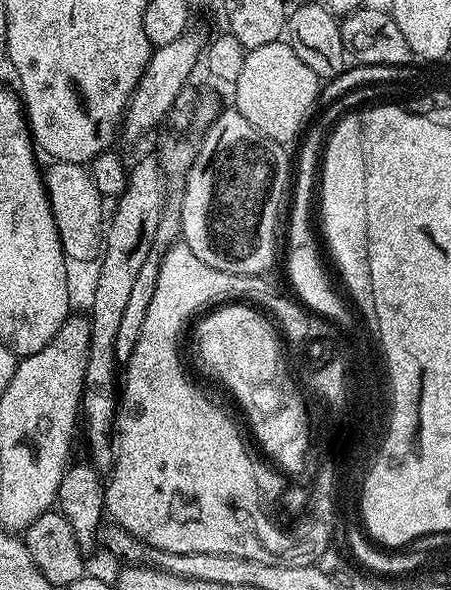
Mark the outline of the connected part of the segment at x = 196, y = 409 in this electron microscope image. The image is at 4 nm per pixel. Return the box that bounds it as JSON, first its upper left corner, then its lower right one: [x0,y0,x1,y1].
[103,243,293,565]

